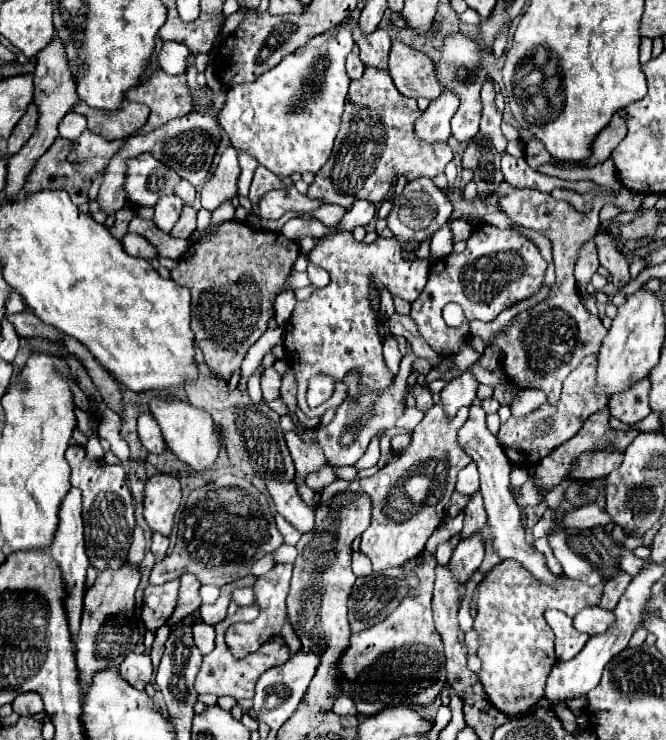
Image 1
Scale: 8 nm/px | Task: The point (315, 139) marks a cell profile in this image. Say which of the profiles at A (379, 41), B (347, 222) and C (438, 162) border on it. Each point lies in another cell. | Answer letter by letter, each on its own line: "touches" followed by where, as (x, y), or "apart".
A: touches (353, 32)
B: apart
C: touches (338, 130)

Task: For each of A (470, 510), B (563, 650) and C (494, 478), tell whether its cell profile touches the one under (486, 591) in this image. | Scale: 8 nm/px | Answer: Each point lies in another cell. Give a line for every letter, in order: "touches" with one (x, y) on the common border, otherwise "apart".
A: apart
B: touches (552, 629)
C: touches (530, 571)

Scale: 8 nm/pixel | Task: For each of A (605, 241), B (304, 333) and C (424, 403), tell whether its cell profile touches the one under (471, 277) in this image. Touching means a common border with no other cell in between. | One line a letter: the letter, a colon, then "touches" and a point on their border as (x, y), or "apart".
A: apart
B: touches (423, 287)
C: apart

